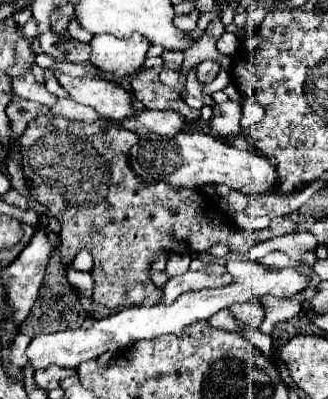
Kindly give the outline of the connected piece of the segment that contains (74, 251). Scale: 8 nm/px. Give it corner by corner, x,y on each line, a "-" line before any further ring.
38,115
36,119
32,119
30,123
28,123
28,127
26,127
26,131
22,133
22,137
20,137
20,153
22,153
22,167
24,167
24,183
26,183
26,189
28,189
28,193
32,195
32,199
36,199
38,203
42,203
44,207
48,207
48,211
52,213
52,217
56,217
58,221
60,221
60,225
62,225
62,231
60,231
60,251
62,251
62,263
64,265
68,265
70,261
72,261
72,257
74,255
78,255
78,251
82,251
82,249
86,249
86,251
90,251
92,253
92,257
94,257
94,269
92,269
92,279
94,279
94,293
92,293
92,299
94,299
94,303
98,303
98,305
106,305
106,307
130,307
130,305
144,305
144,307
152,307
152,305
156,305
156,303
160,303
160,289
150,281
150,277
148,277
148,269
150,269
150,263
152,263
152,259
154,259
154,253
156,251
160,251
160,249
164,249
164,251
168,251
168,253
186,253
186,255
192,255
192,253
200,253
200,251
208,251
212,245
216,245
216,243
226,243
226,245
230,245
230,251
232,253
248,253
248,249
254,245
252,243
252,239
248,237
244,237
244,231
242,229
238,229
236,227
236,223
234,221
230,221
228,219
228,215
226,215
226,219
224,219
224,213
222,211
218,211
218,207
216,207
216,203
210,199
208,201
208,197
204,199
204,195
200,193
200,189
182,189
182,191
178,191
178,189
172,189
168,183
156,183
156,185
142,185
142,183
138,183
136,181
136,177
134,177
134,173
132,173
132,169
128,167
128,151
130,151
130,147
134,145
138,141
138,135
136,133
132,133
132,131
128,131
128,129
122,129
118,123
114,123
114,121
94,121
92,125
88,125
86,121
74,121
74,119
66,119
66,117
48,117
48,115

